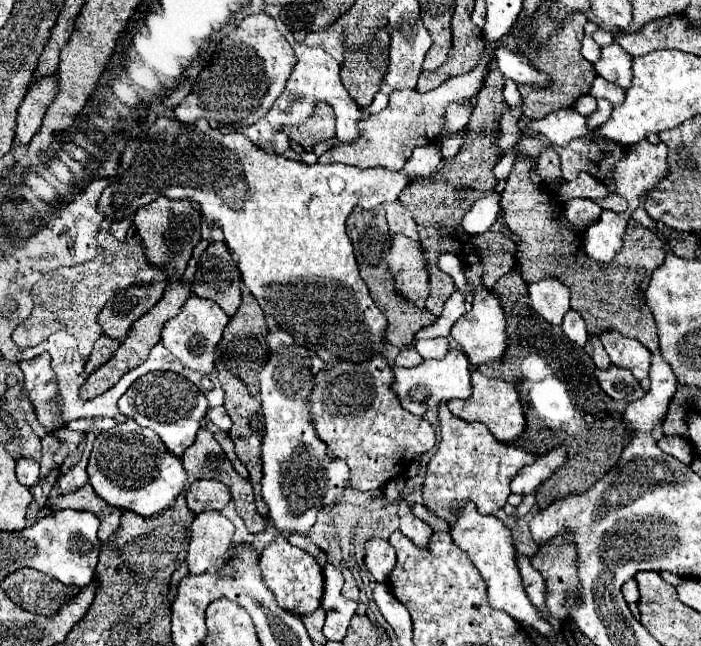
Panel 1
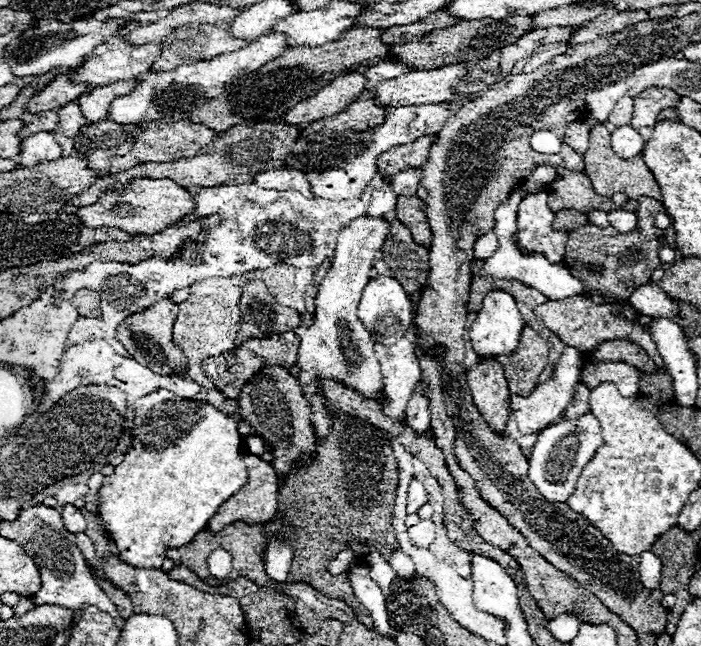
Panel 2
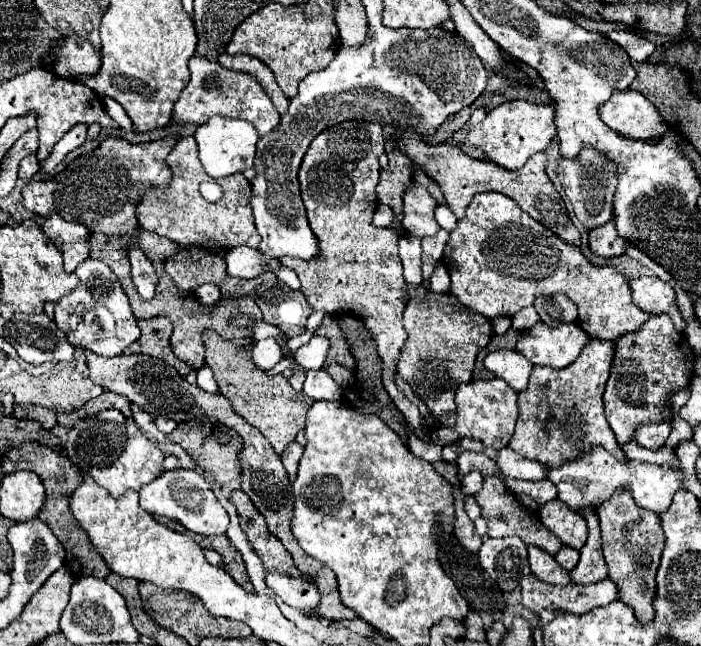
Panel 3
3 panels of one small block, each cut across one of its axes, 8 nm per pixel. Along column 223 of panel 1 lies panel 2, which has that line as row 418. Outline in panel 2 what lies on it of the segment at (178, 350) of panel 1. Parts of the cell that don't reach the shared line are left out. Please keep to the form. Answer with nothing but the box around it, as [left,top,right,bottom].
[298,218,388,442]

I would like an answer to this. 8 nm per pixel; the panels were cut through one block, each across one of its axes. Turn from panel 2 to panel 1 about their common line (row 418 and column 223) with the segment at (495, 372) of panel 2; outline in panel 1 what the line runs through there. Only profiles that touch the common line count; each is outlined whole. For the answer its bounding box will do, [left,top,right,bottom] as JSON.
[186,480,232,512]

